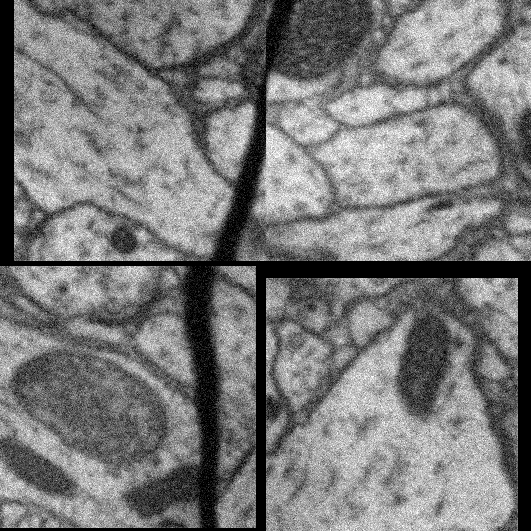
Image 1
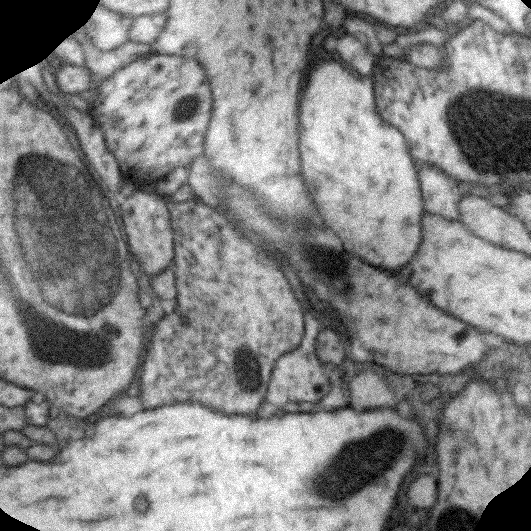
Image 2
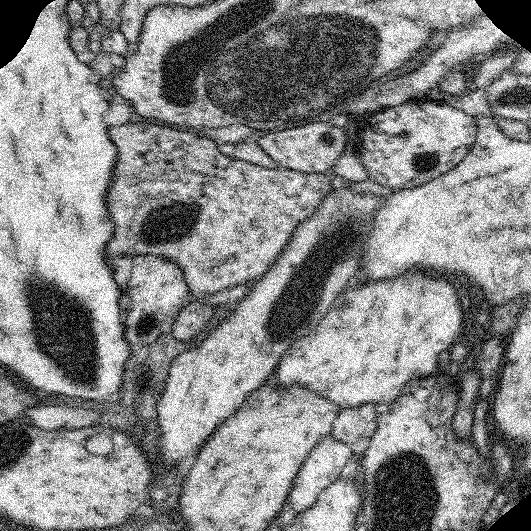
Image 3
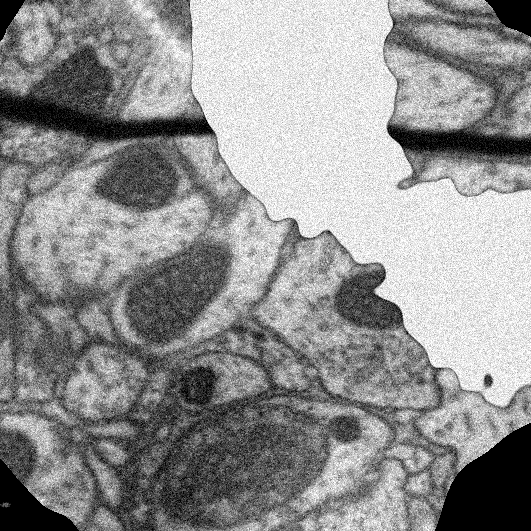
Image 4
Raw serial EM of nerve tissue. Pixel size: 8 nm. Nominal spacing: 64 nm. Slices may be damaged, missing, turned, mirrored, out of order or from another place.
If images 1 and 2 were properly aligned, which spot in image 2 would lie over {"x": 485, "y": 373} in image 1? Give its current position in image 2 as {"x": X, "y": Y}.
{"x": 419, "y": 501}

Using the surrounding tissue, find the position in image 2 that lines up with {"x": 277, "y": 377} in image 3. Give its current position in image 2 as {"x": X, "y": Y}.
{"x": 380, "y": 261}

